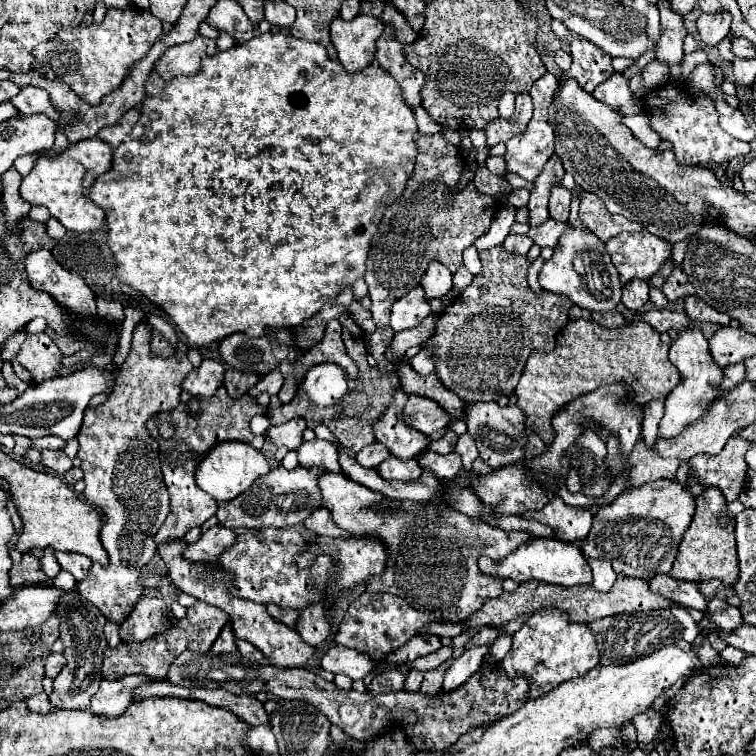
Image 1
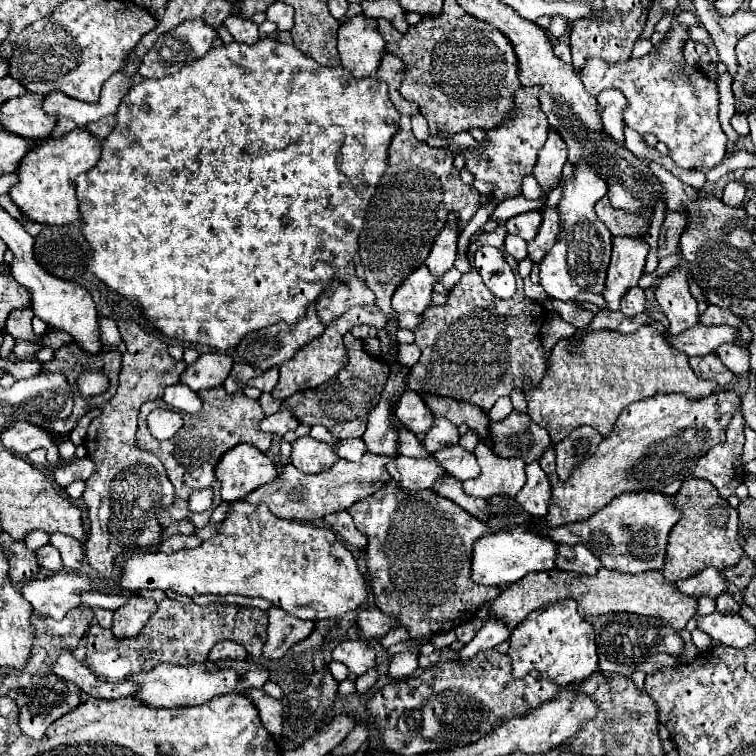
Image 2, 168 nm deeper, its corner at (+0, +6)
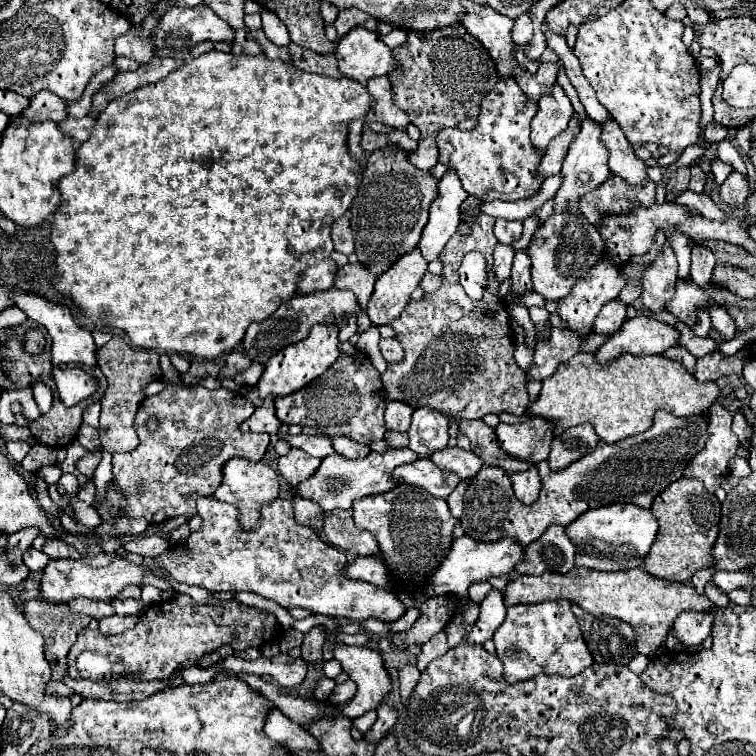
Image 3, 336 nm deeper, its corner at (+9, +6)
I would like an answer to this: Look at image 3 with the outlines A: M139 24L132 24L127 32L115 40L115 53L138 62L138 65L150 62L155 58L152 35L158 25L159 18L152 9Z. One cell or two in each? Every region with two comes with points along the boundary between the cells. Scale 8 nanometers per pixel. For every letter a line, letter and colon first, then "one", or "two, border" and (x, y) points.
A: one

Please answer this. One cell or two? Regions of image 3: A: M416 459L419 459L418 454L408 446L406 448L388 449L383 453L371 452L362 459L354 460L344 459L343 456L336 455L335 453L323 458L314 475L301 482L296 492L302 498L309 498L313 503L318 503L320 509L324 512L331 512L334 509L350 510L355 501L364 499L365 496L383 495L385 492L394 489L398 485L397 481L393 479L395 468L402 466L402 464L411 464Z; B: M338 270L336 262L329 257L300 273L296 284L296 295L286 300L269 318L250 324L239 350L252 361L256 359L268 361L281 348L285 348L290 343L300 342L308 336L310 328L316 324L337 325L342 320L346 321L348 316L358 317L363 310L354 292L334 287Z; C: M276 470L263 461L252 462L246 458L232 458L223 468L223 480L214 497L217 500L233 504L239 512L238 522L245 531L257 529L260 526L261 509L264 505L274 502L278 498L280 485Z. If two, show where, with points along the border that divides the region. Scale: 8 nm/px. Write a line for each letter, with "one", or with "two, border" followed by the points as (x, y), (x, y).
A: one
B: two, border (333, 287), (327, 290), (311, 291), (305, 294), (298, 293), (296, 295)
C: one

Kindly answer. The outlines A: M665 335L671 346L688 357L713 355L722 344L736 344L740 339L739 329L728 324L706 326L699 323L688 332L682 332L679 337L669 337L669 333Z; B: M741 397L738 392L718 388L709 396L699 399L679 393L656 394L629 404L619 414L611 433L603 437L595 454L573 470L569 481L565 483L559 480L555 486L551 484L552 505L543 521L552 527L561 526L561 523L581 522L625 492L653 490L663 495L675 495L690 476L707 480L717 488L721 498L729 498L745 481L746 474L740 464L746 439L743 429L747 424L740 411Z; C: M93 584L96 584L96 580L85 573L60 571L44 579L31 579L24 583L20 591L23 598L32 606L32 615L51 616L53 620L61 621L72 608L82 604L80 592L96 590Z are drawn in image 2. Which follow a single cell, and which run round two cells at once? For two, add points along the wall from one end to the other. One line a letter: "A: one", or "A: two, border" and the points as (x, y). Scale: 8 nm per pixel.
A: one
B: two, border (739, 411), (728, 422), (725, 429), (725, 439), (711, 447), (693, 465), (691, 475)
C: one

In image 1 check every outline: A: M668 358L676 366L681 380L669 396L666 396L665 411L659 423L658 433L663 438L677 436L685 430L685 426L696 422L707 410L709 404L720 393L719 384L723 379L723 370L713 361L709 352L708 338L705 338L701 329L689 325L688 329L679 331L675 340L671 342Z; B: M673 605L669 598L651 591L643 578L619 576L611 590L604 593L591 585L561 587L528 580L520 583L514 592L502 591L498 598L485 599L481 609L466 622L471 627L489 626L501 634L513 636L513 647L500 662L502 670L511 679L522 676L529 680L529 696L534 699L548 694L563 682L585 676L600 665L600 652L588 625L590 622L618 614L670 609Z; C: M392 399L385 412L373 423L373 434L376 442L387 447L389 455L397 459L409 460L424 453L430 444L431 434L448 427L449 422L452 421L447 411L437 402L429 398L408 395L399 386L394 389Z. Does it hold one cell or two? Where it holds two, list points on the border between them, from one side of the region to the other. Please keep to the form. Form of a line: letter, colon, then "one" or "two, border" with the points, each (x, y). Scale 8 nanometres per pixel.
A: one
B: two, border (587, 624), (571, 621), (562, 609), (546, 606), (539, 609), (512, 635)
C: two, border (409, 395), (401, 411), (402, 420), (428, 437)

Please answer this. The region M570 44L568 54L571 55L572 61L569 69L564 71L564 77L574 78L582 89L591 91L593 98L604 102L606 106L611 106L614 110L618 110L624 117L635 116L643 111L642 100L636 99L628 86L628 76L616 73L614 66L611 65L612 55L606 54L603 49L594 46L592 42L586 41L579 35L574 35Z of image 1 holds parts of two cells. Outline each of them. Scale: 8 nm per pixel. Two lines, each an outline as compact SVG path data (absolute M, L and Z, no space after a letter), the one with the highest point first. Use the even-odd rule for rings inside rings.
M574 35L570 44L568 54L572 58L571 66L563 75L574 78L582 89L591 91L616 73L611 65L612 55L606 54L600 47L579 35Z
M622 73L612 74L611 78L596 86L591 93L597 101L618 110L624 117L635 116L643 111L642 100L636 99L628 86L628 76Z

